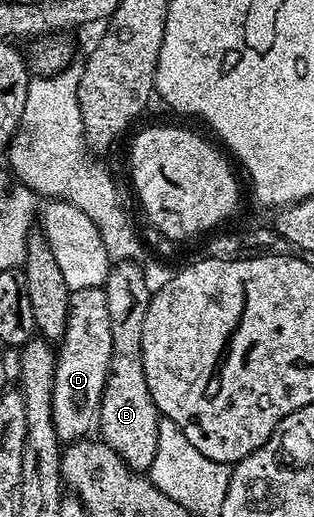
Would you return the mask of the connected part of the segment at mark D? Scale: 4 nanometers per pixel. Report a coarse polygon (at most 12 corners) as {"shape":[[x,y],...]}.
{"shape":[[102,287],[70,292],[56,351],[62,441],[91,434],[112,361]]}

